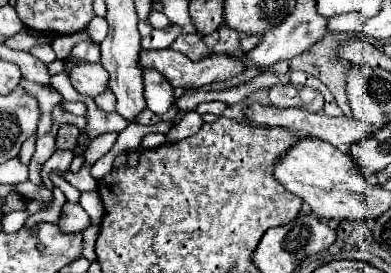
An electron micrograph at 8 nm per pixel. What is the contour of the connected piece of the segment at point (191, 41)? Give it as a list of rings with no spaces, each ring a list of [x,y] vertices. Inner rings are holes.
[[[181,34],[173,44],[171,44],[173,50],[185,54],[189,60],[197,62],[197,60],[203,60],[207,56],[211,56],[213,52],[207,48],[207,44],[203,42],[203,38],[199,34]]]

